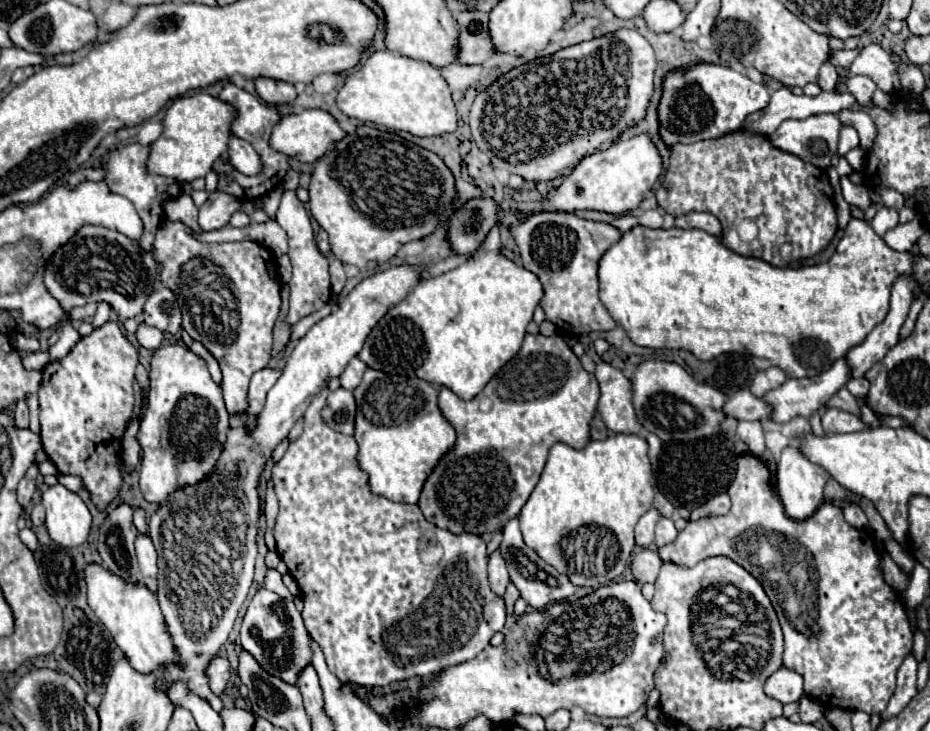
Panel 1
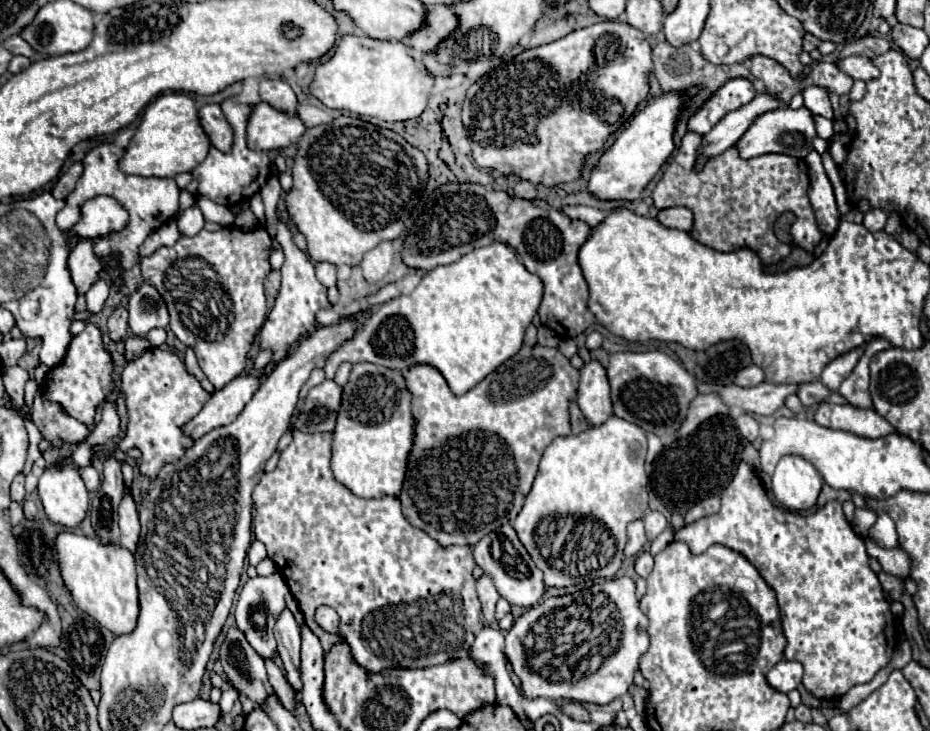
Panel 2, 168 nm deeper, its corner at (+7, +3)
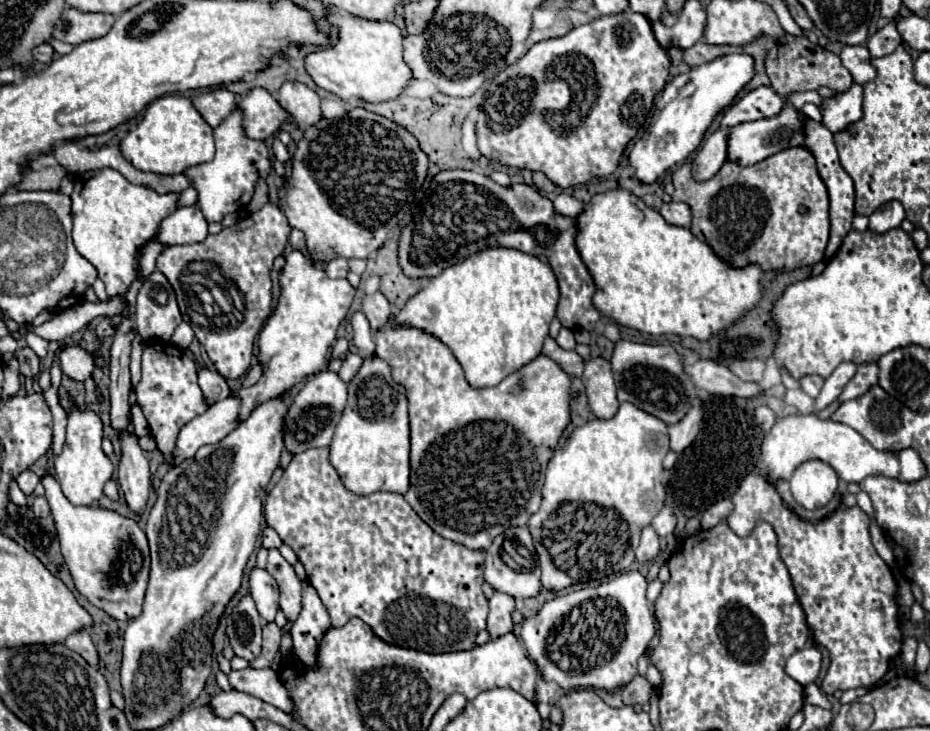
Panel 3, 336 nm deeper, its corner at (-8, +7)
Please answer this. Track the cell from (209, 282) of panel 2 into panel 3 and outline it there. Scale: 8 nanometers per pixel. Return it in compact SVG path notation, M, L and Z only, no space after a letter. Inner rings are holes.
M268 202L262 210L250 214L248 218L244 218L242 222L238 222L236 226L230 228L222 228L222 232L218 234L208 234L208 238L204 242L196 242L196 244L176 244L176 246L168 246L156 260L156 268L168 278L168 282L172 284L178 304L180 304L180 312L184 316L184 322L188 322L198 338L198 342L204 346L204 350L208 352L210 360L214 362L216 370L230 380L242 378L246 374L246 370L252 364L254 358L254 340L260 334L264 322L268 320L268 316L272 314L272 280L270 280L270 270L274 264L274 258L280 256L288 244L288 236L290 236L290 226L288 220L284 218L282 210ZM212 288L216 288L220 294L228 298L230 302L230 312L224 312L220 304L216 304L218 298L214 298Z

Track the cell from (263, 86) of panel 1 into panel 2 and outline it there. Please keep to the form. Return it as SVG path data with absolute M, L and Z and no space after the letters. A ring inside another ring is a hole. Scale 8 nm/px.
M281 78L261 80L259 82L259 96L263 102L271 104L275 110L281 110L289 116L297 114L297 96L291 90L291 86Z

